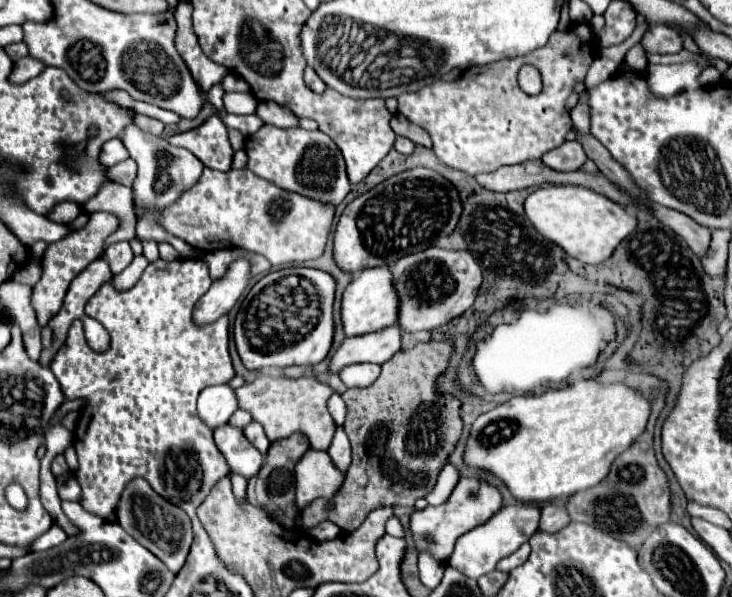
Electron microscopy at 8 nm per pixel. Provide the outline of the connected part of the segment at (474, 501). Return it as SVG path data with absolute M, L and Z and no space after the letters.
M460 479L446 503L442 503L438 507L428 505L426 509L414 511L410 515L410 533L414 537L416 551L418 553L428 551L434 559L446 563L452 555L456 539L460 535L464 535L466 531L486 523L500 507L502 507L502 497L496 491L496 487L490 487L478 479Z

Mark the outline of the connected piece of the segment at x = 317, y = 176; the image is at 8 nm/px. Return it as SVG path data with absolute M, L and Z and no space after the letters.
M262 125L260 131L246 139L244 151L248 153L248 169L258 177L282 187L284 191L292 191L308 199L328 203L332 207L340 205L340 201L350 191L350 179L346 173L344 157L334 145L334 141L322 131L306 131L300 127L280 129L274 125Z

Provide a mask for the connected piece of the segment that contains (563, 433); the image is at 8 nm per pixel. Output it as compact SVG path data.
M580 379L568 387L548 389L542 395L512 397L496 409L480 415L466 439L464 463L484 469L498 477L518 503L546 503L566 499L578 491L590 489L606 477L610 461L618 457L642 433L650 415L650 403L622 383L600 385L594 379Z

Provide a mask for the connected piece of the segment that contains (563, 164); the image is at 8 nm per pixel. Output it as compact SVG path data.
M566 141L560 147L548 151L542 157L542 163L548 165L550 169L556 169L556 171L576 171L584 165L586 159L588 157L578 141Z

